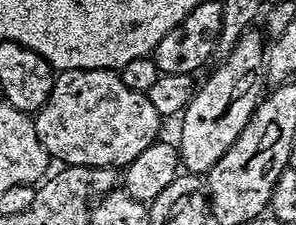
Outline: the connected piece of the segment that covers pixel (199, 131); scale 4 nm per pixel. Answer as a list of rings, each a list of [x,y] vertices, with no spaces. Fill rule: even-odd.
[[[244,31],[234,49],[220,61],[221,64],[214,71],[207,72],[208,80],[197,86],[188,108],[182,112],[178,150],[185,172],[207,173],[219,161],[222,153],[226,153],[226,149],[238,141],[242,129],[246,129],[250,117],[256,112],[256,105],[262,98],[260,79],[262,83],[266,63],[266,43],[263,34],[257,31]],[[223,91],[228,91],[228,95],[220,95]]]

